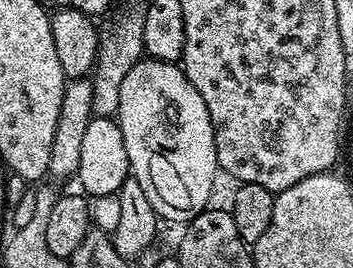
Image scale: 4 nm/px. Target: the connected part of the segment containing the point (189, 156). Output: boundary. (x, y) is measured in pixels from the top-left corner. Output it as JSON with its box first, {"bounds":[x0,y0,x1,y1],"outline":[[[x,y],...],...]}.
{"bounds":[117,58,220,222],"outline":[[[142,58],[136,62],[121,85],[117,123],[121,138],[125,138],[125,154],[129,154],[130,175],[145,190],[145,198],[153,202],[156,216],[167,220],[190,222],[212,203],[215,172],[220,171],[215,145],[215,127],[205,110],[205,98],[197,94],[193,82],[183,73],[178,63]]]}

